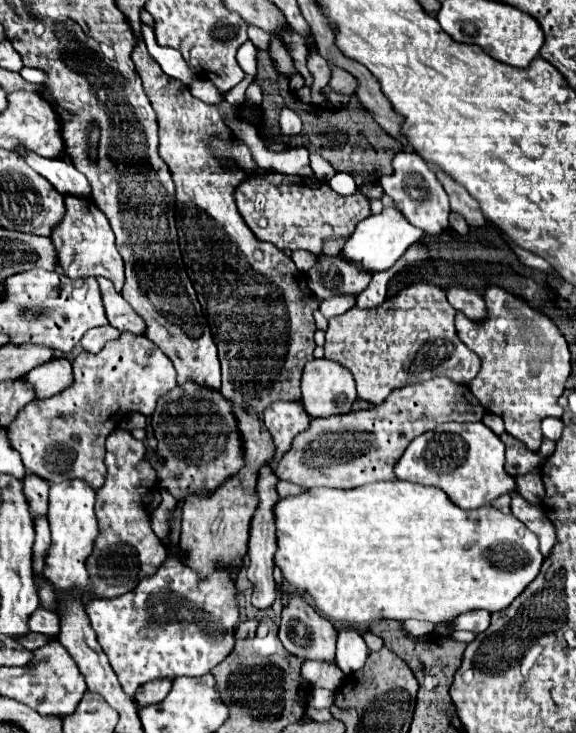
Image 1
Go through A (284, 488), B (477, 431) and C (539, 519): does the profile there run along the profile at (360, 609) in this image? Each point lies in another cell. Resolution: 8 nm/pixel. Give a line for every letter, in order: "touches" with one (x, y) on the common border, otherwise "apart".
A: touches (293, 495)
B: touches (445, 494)
C: touches (531, 530)

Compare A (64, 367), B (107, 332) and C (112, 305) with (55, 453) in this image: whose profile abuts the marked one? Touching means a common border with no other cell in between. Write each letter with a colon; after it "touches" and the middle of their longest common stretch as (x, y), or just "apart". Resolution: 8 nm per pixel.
A: touches (63, 389)
B: touches (103, 347)
C: touches (133, 333)

